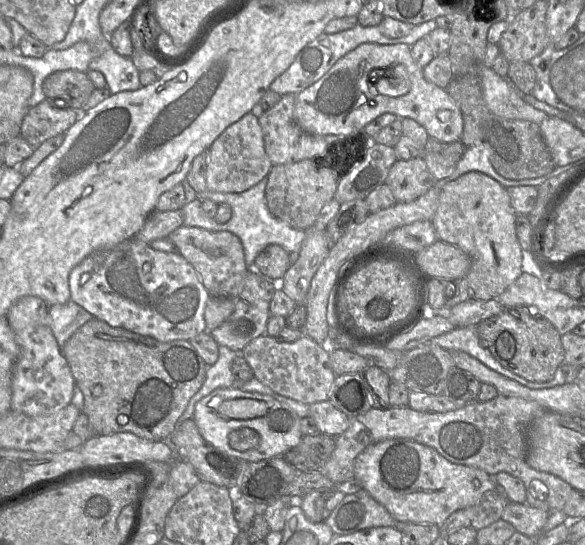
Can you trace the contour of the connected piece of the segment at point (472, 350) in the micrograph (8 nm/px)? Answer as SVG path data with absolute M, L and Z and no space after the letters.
M476 325L466 327L455 327L453 330L441 334L431 340L431 342L448 351L462 351L479 360L485 366L497 373L520 383L530 389L544 389L555 386L561 386L566 383L563 375L563 362L556 369L553 378L545 382L528 381L507 368L503 367L490 353L489 350L483 348L478 339Z

